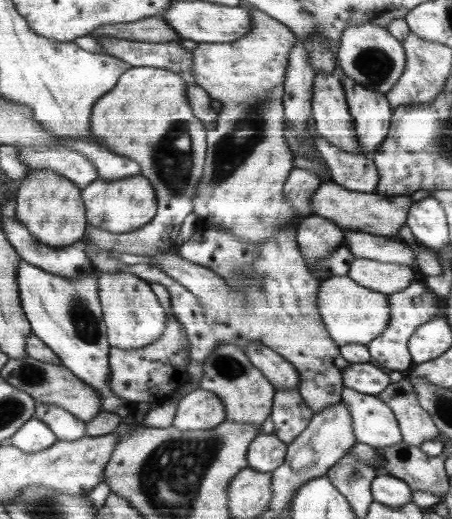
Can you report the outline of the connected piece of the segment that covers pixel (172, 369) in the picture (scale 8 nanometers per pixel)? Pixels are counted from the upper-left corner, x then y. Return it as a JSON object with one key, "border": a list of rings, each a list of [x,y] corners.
{"border":[[[151,283],[153,293],[157,295],[161,301],[162,307],[168,311],[168,328],[162,335],[162,339],[158,340],[156,344],[148,345],[144,349],[130,349],[130,351],[122,351],[122,349],[111,348],[109,353],[109,386],[110,389],[117,394],[118,397],[128,400],[130,403],[151,403],[157,404],[159,402],[167,401],[175,395],[175,392],[185,383],[187,374],[186,359],[190,350],[190,343],[187,336],[180,331],[180,324],[173,317],[171,310],[171,300],[169,292],[161,283]]]}

